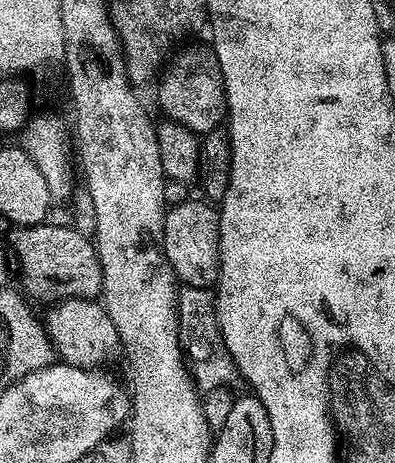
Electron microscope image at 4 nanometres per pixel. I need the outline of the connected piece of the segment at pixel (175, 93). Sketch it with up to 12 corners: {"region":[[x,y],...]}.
{"region":[[210,44],[180,48],[158,82],[166,120],[224,124],[227,88]]}

